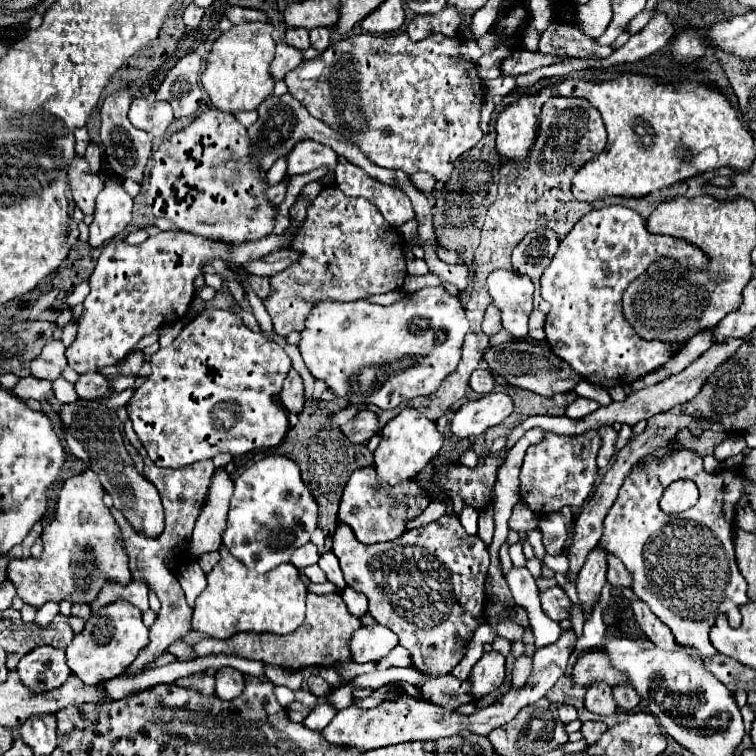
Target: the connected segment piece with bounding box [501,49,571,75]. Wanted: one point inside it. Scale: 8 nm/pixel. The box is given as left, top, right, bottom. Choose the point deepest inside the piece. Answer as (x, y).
(520, 61)

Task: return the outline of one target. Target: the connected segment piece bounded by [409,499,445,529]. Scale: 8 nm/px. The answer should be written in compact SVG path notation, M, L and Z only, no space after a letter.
M435 499L435 501L429 503L429 507L427 507L417 519L413 519L413 521L409 523L409 529L413 529L413 527L421 527L421 525L425 525L425 523L431 523L431 521L439 519L443 513L445 513L445 501Z

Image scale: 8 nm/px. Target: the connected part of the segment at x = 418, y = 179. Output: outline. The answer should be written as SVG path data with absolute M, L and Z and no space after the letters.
M417 172L410 176L415 186L429 198L432 195L436 180L433 176L424 172Z

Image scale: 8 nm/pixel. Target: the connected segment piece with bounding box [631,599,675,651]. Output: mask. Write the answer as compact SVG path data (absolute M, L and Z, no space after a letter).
M633 599L631 601L631 607L633 607L633 613L635 613L635 619L641 627L641 631L653 641L653 645L661 647L661 649L667 649L667 651L673 651L675 649L675 637L671 633L671 629L667 629L667 625L663 625L649 609L647 603L639 601L639 599Z

